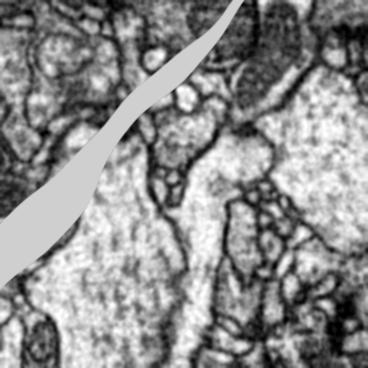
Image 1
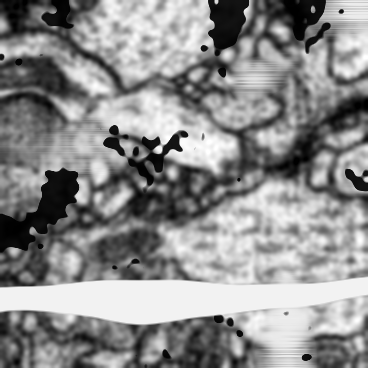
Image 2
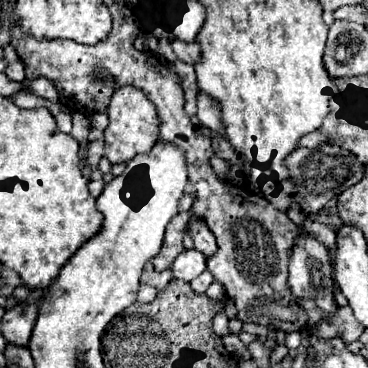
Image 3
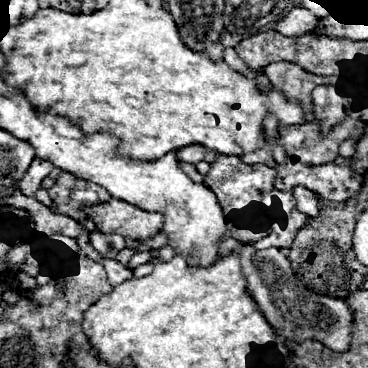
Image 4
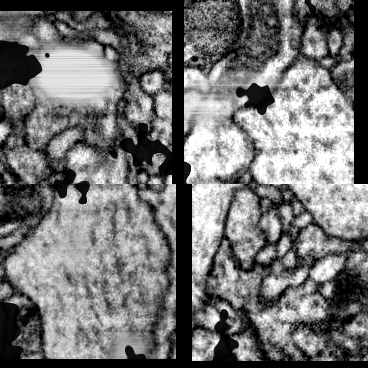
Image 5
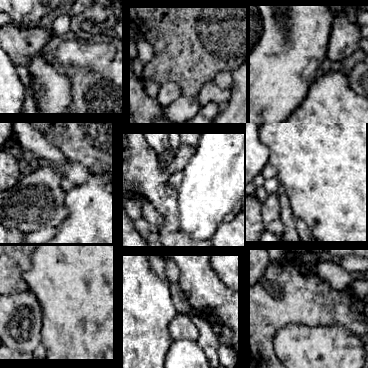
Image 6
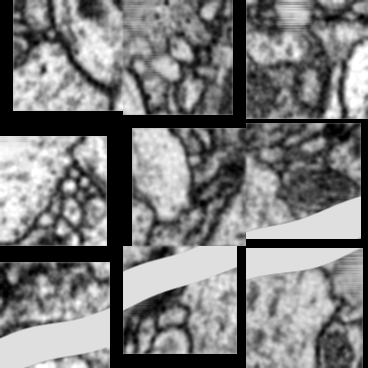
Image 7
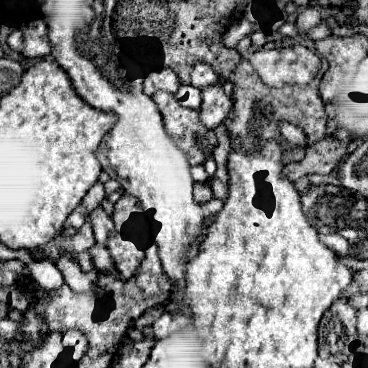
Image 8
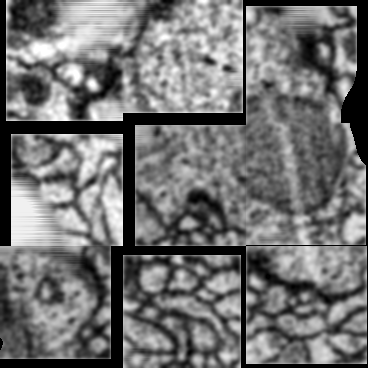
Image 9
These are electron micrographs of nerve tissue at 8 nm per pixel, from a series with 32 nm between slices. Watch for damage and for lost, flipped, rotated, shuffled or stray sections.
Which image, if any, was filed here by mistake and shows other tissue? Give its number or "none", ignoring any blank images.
9

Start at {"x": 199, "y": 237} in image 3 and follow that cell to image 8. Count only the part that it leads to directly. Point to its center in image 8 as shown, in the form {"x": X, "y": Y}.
{"x": 214, "y": 108}

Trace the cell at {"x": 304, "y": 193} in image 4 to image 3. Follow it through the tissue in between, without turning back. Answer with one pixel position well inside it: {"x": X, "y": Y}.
{"x": 199, "y": 284}

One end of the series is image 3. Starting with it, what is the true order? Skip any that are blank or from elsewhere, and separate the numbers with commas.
3, 6, 7, 2, 8, 5, 1, 4

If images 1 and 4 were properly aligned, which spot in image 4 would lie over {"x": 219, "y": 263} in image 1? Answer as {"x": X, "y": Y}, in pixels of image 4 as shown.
{"x": 108, "y": 190}

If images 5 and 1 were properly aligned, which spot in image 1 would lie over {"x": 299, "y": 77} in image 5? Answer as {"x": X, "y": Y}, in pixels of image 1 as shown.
{"x": 321, "y": 83}

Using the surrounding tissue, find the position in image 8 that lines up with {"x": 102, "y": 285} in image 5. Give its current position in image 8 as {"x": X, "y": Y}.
{"x": 257, "y": 294}

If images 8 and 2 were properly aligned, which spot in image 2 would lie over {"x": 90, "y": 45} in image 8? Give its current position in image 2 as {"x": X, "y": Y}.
{"x": 48, "y": 74}

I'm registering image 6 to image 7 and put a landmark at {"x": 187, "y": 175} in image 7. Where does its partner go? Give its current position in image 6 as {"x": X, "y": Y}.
{"x": 180, "y": 197}

